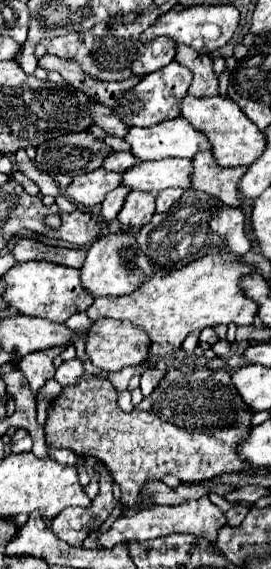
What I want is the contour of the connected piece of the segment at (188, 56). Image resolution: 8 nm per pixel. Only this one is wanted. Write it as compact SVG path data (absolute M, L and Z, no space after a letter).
M181 44L181 46L177 46L175 60L193 72L193 82L189 86L189 94L193 94L197 98L217 96L217 78L213 74L213 60L207 54Z

